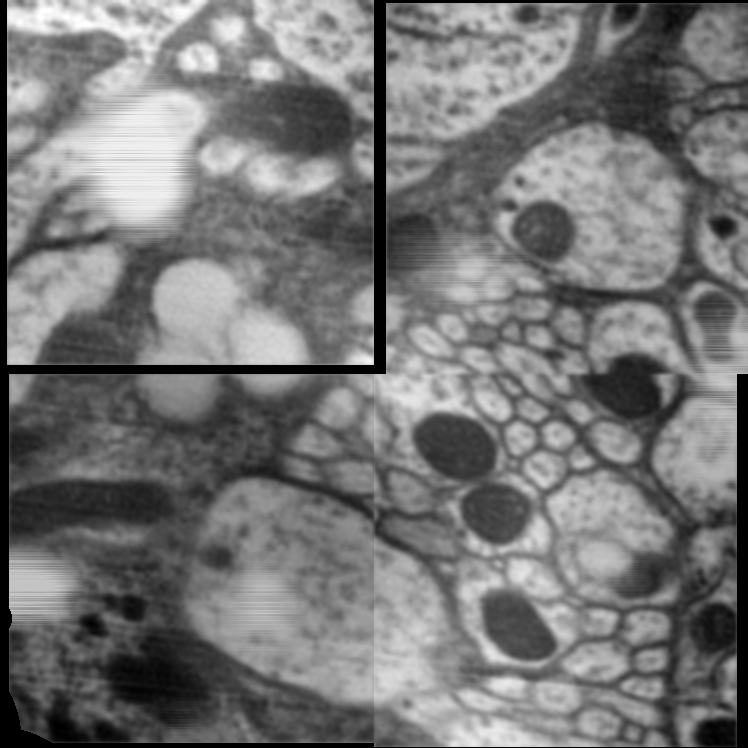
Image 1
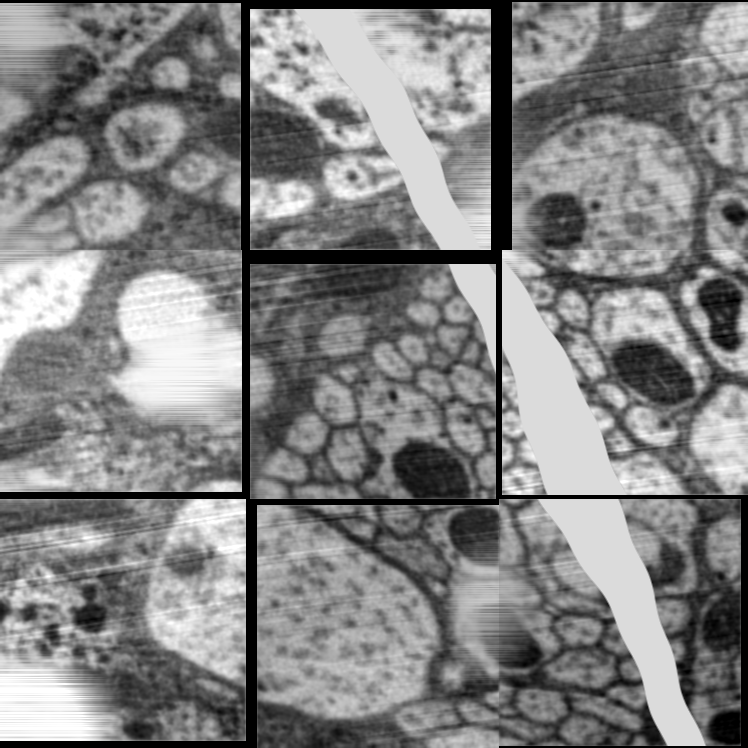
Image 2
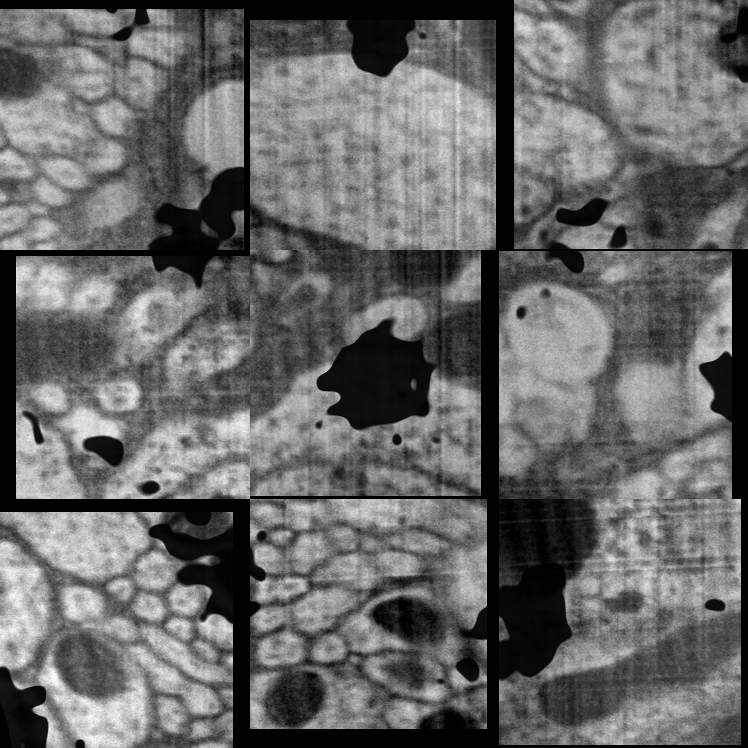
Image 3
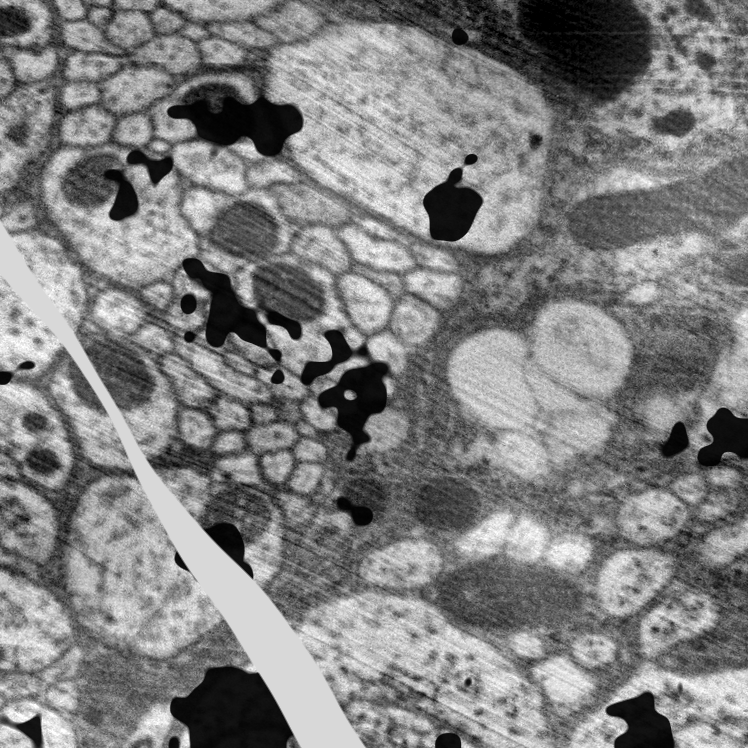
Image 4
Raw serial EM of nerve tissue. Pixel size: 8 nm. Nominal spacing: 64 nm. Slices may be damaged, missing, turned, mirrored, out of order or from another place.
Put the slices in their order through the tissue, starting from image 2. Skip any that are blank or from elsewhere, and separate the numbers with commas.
2, 1, 4, 3

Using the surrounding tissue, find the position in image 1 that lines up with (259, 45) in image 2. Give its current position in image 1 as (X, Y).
(289, 19)

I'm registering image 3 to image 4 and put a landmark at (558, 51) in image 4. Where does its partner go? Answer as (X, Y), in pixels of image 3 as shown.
(506, 540)

